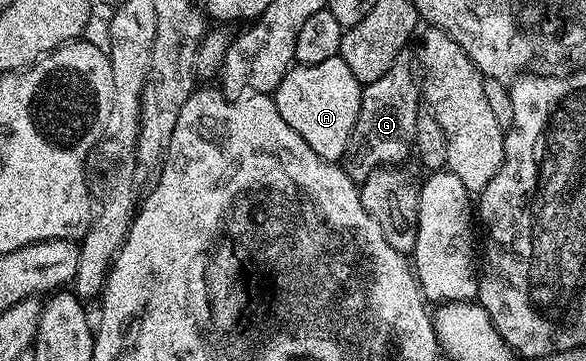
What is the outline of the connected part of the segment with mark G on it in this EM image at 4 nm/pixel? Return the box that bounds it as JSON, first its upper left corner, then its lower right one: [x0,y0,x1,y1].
[343,63,419,182]

